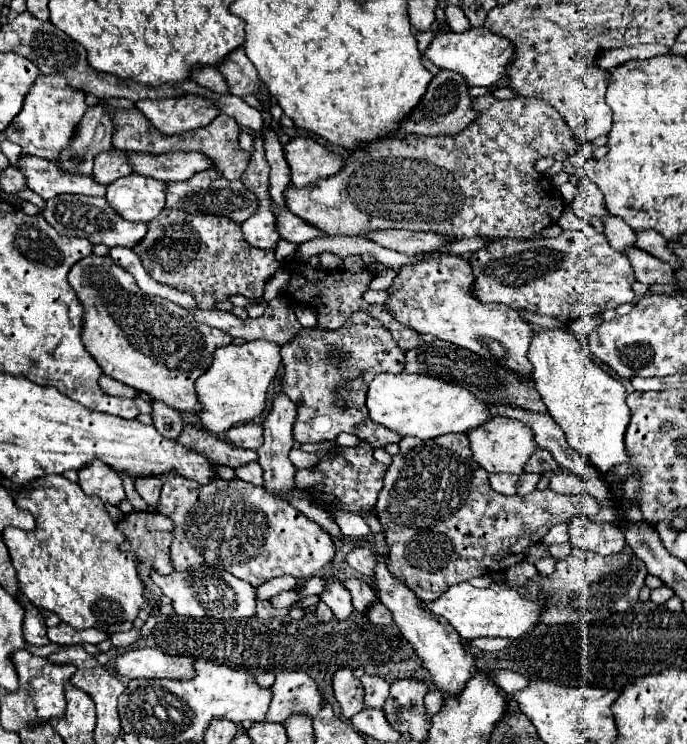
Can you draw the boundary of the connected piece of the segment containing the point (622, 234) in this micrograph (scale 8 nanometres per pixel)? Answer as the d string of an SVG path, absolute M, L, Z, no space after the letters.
M607 216L607 222L605 224L605 236L607 236L607 242L621 254L627 252L627 248L635 246L635 232L621 220L621 218L615 218L615 216Z

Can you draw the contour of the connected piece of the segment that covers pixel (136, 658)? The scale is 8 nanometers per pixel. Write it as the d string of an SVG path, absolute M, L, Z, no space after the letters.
M135 648L115 660L115 668L125 678L169 678L191 680L195 660L187 656L167 656L155 648Z

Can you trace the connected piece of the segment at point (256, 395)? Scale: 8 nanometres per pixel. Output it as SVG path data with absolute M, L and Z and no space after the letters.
M253 340L253 342L245 342L241 346L221 346L219 350L215 350L211 368L195 382L197 396L199 396L199 402L203 406L203 410L197 414L199 426L209 430L211 434L221 434L239 422L249 422L249 420L257 418L259 414L263 414L267 388L269 388L271 380L275 378L279 364L281 364L279 346L275 342L269 342L269 340Z

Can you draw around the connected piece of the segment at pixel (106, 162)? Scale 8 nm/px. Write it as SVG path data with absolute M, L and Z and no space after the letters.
M111 148L103 154L95 156L95 164L93 164L93 176L99 182L107 182L111 184L113 180L131 174L133 166L129 164L129 156L123 150Z

